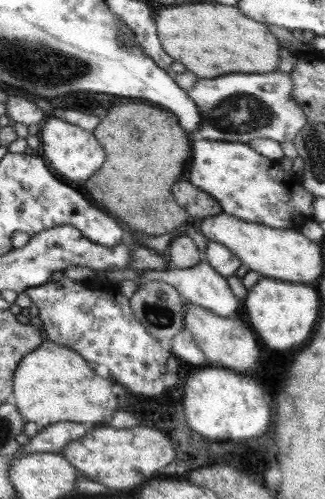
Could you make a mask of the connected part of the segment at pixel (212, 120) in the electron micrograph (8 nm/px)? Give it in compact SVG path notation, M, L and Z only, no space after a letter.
M267 72L267 74L225 74L211 79L197 79L193 88L187 91L191 102L195 104L199 116L201 116L200 127L191 132L189 140L221 140L239 141L248 143L251 139L262 138L280 142L289 142L305 126L306 119L299 105L293 101L291 96L291 79L289 74Z

